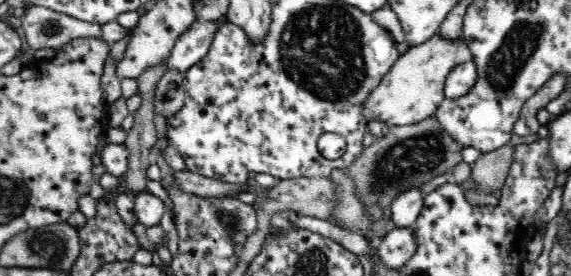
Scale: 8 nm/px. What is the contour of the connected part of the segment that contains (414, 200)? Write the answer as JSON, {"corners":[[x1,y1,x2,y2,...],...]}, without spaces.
{"corners":[[409,186,399,192,399,196,390,204,393,225,397,227,415,225,425,200,425,192,421,186]]}

